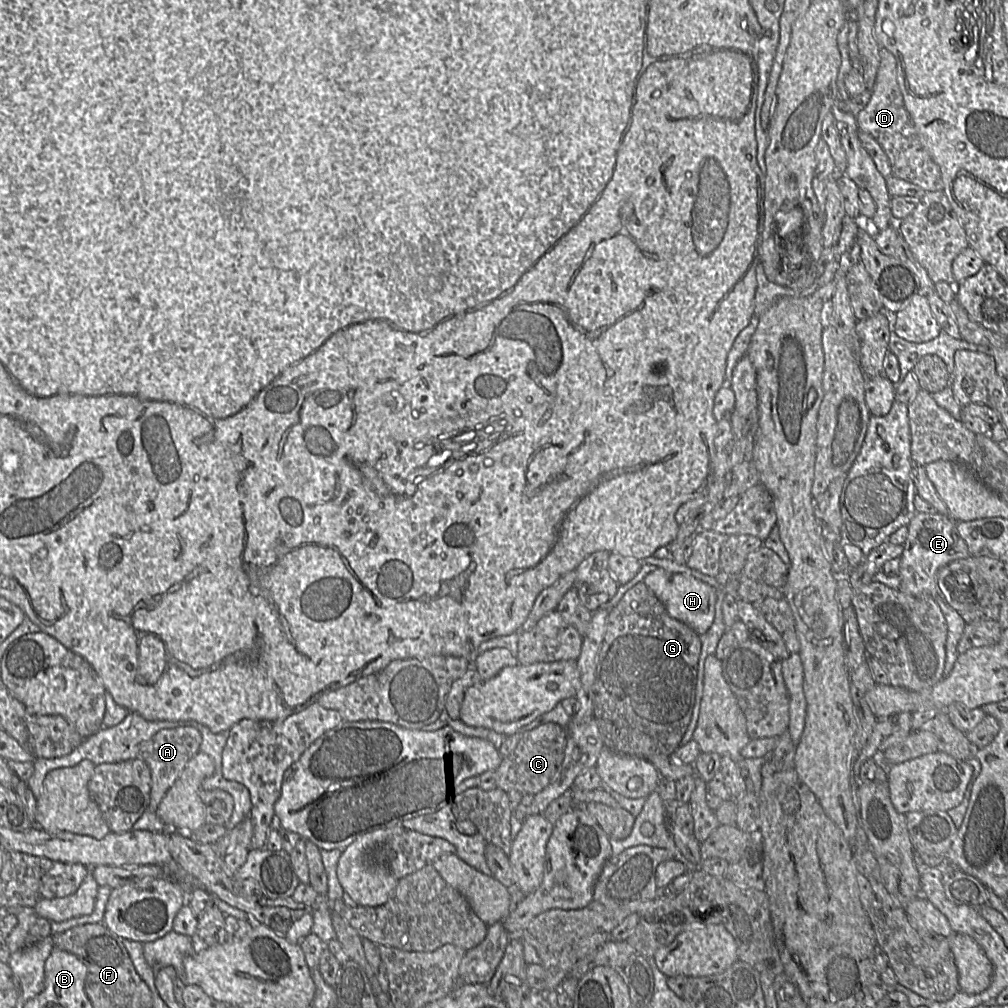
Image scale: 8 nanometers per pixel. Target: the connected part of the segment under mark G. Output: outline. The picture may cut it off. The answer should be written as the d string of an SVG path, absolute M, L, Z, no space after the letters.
M638 582L624 594L619 603L609 613L607 631L598 657L597 676L595 679L594 718L597 720L606 748L620 754L648 759L656 755L672 756L678 748L683 746L680 745L680 742L691 721L696 699L698 662L701 647L700 635L685 623L671 617L665 605L644 582Z

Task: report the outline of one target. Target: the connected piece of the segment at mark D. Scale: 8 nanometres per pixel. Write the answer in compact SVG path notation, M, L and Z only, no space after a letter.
M880 48L880 63L872 97L857 118L859 131L871 135L880 144L891 165L891 176L921 187L926 192L943 191L939 166L924 149L912 119L905 108L902 91L897 80L897 62L887 49Z

